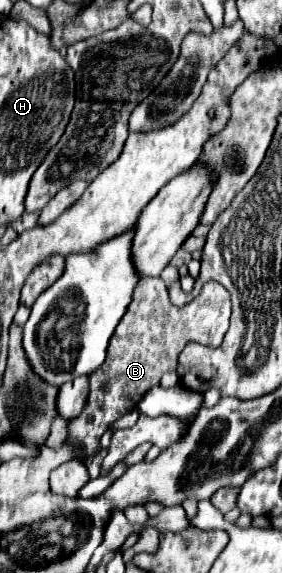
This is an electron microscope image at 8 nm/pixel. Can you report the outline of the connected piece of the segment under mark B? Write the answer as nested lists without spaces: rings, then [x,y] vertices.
[[[143,277],[135,289],[133,303],[111,337],[103,367],[89,375],[89,399],[83,413],[69,421],[69,439],[83,443],[87,457],[95,455],[99,451],[99,439],[109,425],[117,417],[133,411],[143,395],[159,385],[165,371],[175,371],[177,355],[189,341],[219,347],[229,327],[229,315],[229,291],[223,291],[223,287],[215,281],[205,283],[191,303],[175,307],[169,301],[167,287],[161,277]]]

